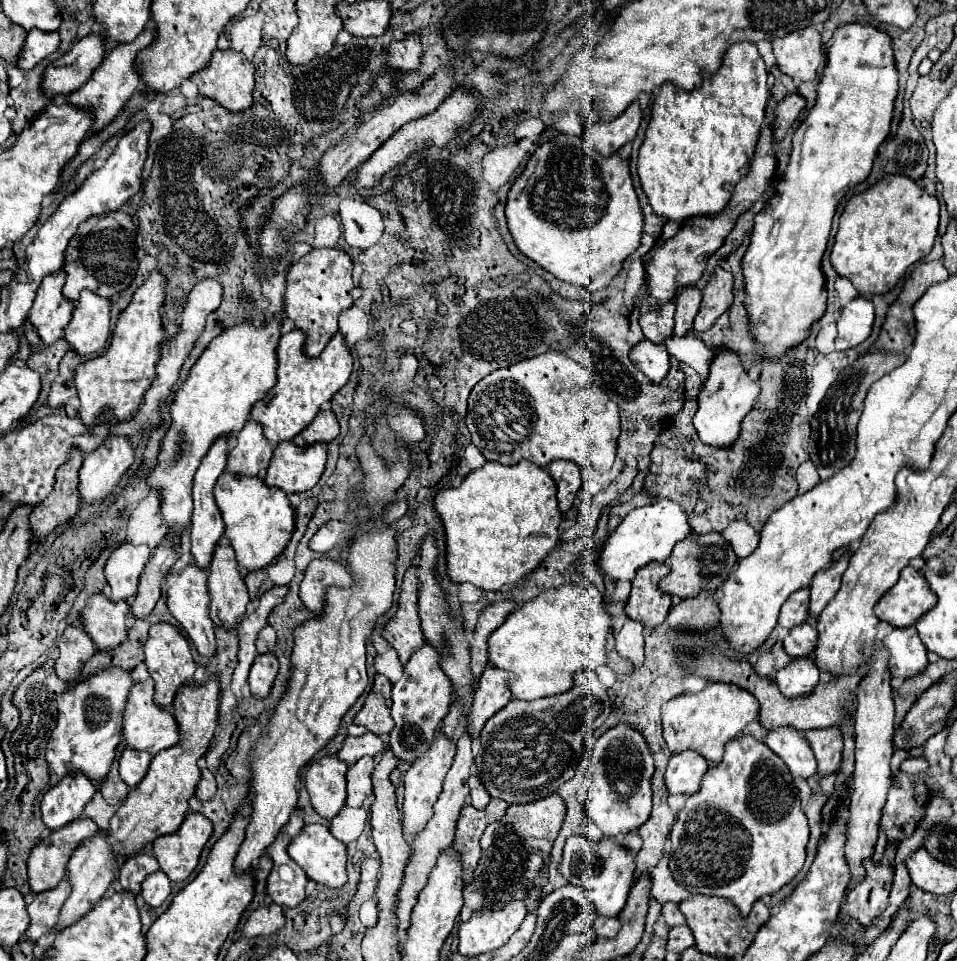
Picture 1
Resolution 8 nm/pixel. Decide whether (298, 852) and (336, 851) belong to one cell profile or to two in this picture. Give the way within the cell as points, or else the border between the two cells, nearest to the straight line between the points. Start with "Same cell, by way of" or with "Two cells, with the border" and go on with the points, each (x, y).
Same cell, by way of (312, 846)

